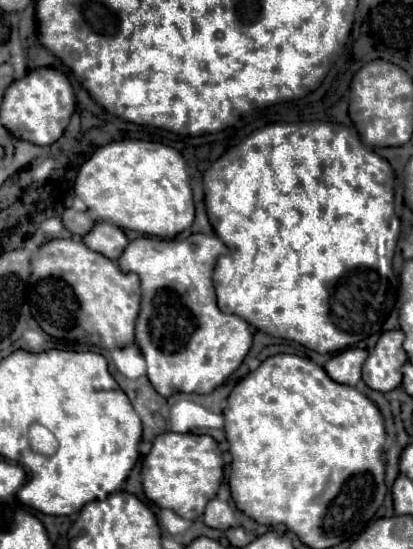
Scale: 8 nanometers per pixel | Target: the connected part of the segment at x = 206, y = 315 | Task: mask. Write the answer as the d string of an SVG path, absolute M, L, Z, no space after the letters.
M194 233L188 239L161 239L142 236L128 243L118 259L122 271L132 271L140 277L142 303L136 319L136 343L148 365L148 379L162 397L174 393L212 393L220 387L242 363L252 345L250 325L238 315L226 315L216 305L212 285L214 263L226 253L226 245L216 235Z

